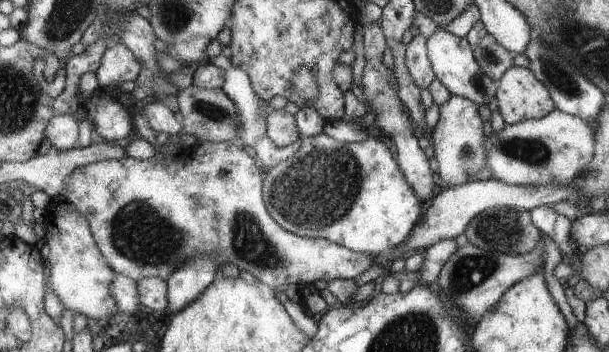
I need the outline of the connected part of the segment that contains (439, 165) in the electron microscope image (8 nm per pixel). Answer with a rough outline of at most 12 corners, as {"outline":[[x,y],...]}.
{"outline":[[451,95],[430,131],[436,180],[485,167],[479,105]]}

